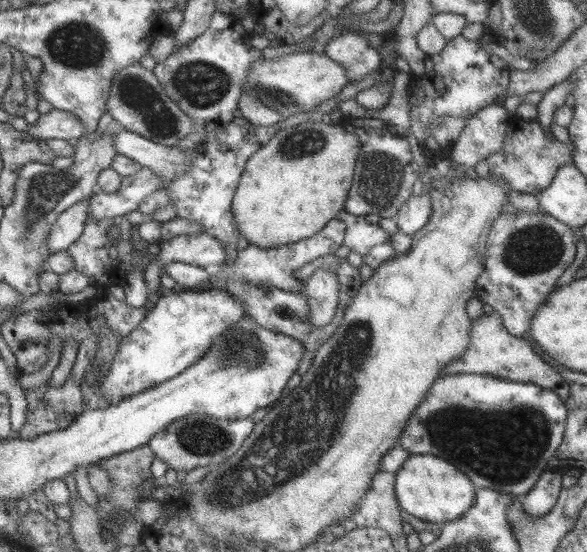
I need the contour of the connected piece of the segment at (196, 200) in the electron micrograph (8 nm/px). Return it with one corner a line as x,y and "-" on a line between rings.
236,118
230,121
230,123
224,125
222,132
218,132
217,134
210,133
204,140
200,140
194,148
188,149
188,155
190,155
190,159
192,159
188,170
186,170
182,176
170,180
167,184
168,186
164,189
167,198
172,201
174,207
176,207
174,208
176,218
201,224
203,228
202,232
213,236
221,244
221,247
224,249
224,265
226,265
226,263
232,263
234,258
237,257
236,239
240,237
237,226
232,218
232,198
234,196
234,190
236,190
236,186
238,186
237,183
244,171
248,158
256,152
256,150
265,146
274,137
277,131
278,126
276,126
276,123
272,124
272,126
256,126
242,118

